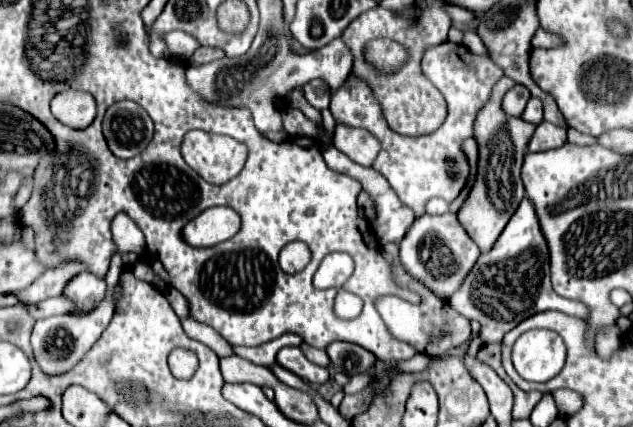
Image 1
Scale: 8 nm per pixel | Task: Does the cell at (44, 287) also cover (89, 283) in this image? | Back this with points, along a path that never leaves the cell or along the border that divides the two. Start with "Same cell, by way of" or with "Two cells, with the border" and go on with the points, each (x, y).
Two cells, with the border (63, 296), (65, 286), (68, 285), (68, 283), (74, 277), (76, 277), (77, 274), (82, 273), (82, 271), (85, 271), (86, 269)

